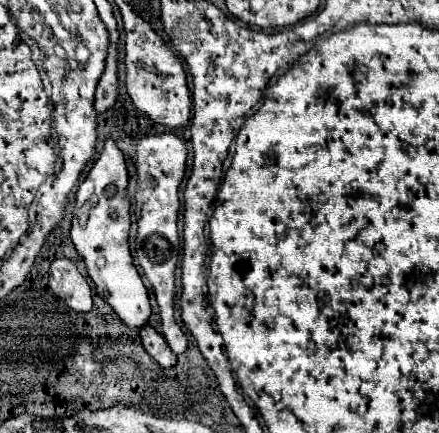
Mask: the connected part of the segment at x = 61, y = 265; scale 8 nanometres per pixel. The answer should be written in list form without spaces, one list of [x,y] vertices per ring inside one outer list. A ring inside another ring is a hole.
[[[56,259],[50,265],[50,289],[74,311],[92,309],[90,285],[68,259]]]

